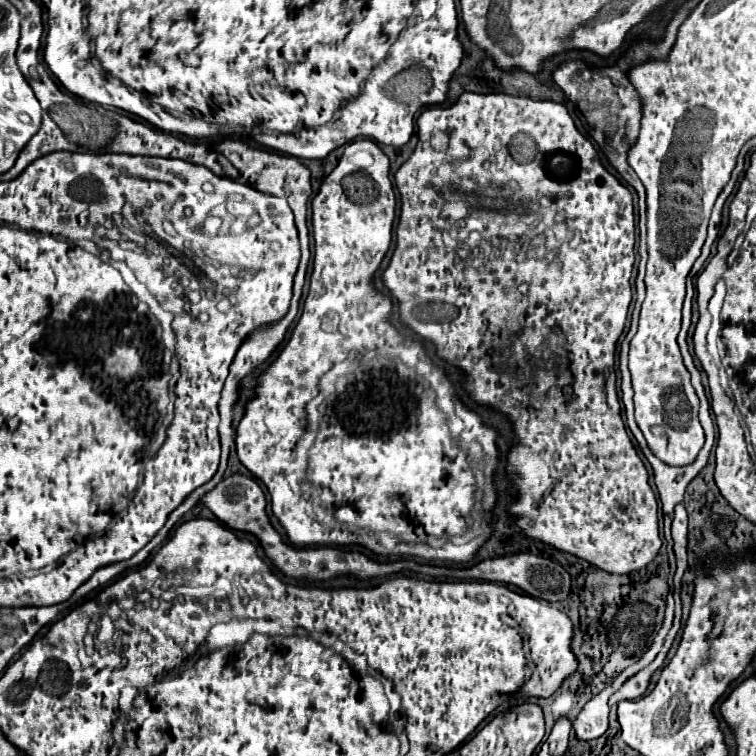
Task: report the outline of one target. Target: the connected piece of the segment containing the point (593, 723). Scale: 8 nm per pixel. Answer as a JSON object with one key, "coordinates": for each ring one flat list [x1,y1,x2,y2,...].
{"coordinates":[[627,669,617,677,617,681,613,681,609,687,605,687,597,697,593,697,583,707,579,717,573,721,573,729,577,733,577,739,593,741,593,739,599,739,609,729,609,705,607,705,607,701,621,687,621,683,625,683,625,679,629,679]]}

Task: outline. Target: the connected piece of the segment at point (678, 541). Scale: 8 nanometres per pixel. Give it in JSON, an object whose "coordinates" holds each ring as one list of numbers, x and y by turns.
{"coordinates":[[683,505,675,507,675,517,673,517,673,541,675,541,675,553,687,553,687,513]]}

